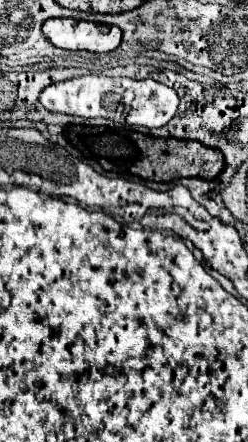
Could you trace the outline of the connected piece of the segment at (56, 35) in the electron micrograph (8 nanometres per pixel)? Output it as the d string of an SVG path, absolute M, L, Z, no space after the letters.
M48 19L44 21L42 31L56 47L72 51L114 51L122 41L122 31L116 25L102 25L78 19Z

